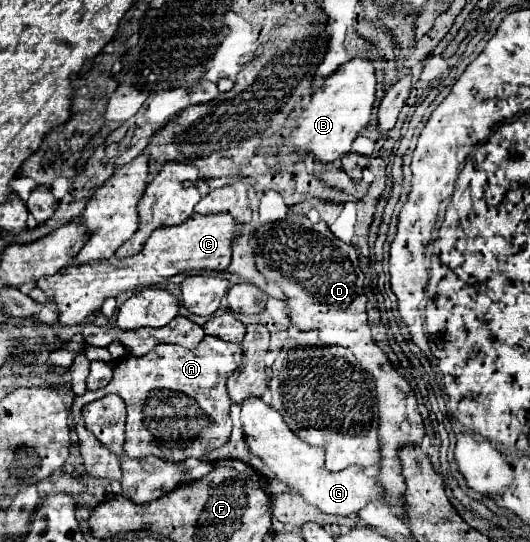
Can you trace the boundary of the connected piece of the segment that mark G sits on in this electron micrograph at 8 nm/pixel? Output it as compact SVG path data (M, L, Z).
M252 397L242 403L242 427L246 435L246 445L252 455L258 455L268 469L274 473L276 479L286 483L292 491L300 493L302 499L314 507L318 507L322 513L328 515L342 515L348 517L352 513L358 513L368 503L382 503L384 501L384 489L380 487L376 477L368 477L362 473L362 467L352 465L346 467L340 473L332 473L324 467L324 447L312 447L304 443L300 437L296 437L290 427L284 423L280 413L268 405L264 405L262 399Z

